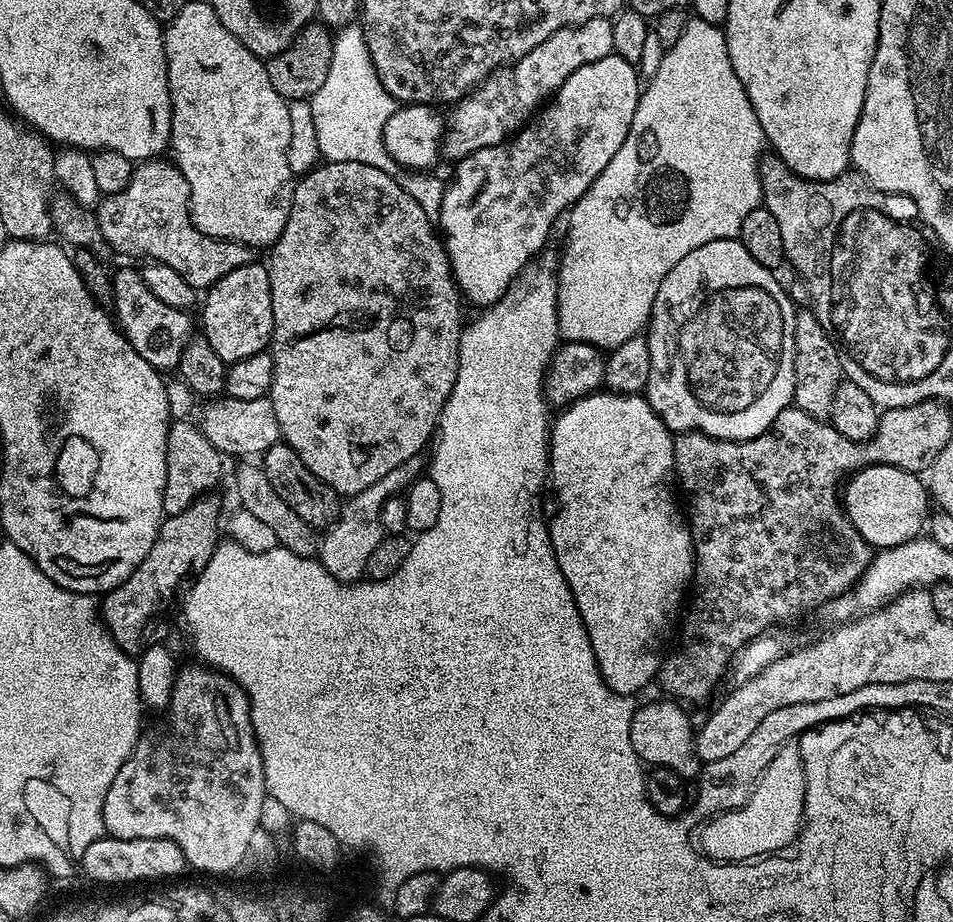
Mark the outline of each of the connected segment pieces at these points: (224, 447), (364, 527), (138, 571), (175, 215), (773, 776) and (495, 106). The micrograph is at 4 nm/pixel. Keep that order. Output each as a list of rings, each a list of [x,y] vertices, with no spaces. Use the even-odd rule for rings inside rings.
[[[227,394],[207,401],[204,413],[198,419],[198,427],[205,438],[217,448],[225,457],[242,456],[238,458],[252,458],[256,452],[263,454],[267,448],[281,443],[280,423],[274,414],[271,399],[254,398],[243,400]]]
[[[419,459],[409,460],[404,467],[390,470],[386,478],[378,478],[374,486],[366,486],[366,490],[349,496],[343,501],[340,517],[323,533],[324,540],[322,536],[318,544],[318,563],[336,580],[356,582],[365,575],[364,567],[370,554],[374,554],[378,542],[382,542],[386,535],[382,522],[384,503],[390,497],[403,493],[407,489],[410,481],[419,473],[416,471],[419,470],[420,463]]]
[[[205,494],[194,501],[182,514],[167,517],[161,523],[150,554],[126,578],[119,588],[113,588],[102,600],[102,623],[121,650],[139,654],[151,648],[152,636],[168,620],[168,611],[177,607],[192,581],[210,562],[221,528],[220,500],[216,494]],[[177,599],[177,600],[176,600]]]
[[[149,158],[133,171],[128,184],[113,196],[104,196],[95,209],[94,220],[99,225],[104,240],[117,253],[129,252],[132,256],[149,256],[148,260],[170,266],[190,282],[190,286],[197,290],[207,290],[220,277],[238,266],[249,263],[250,252],[245,245],[231,240],[216,240],[212,236],[204,236],[192,222],[190,211],[190,197],[186,178],[176,167],[175,163]]]
[[[789,742],[776,749],[774,762],[764,768],[749,800],[740,808],[725,810],[710,819],[703,825],[704,833],[698,840],[698,848],[709,860],[723,862],[726,864],[739,864],[741,862],[752,862],[757,858],[768,858],[773,854],[780,854],[785,851],[788,843],[795,841],[801,835],[804,822],[804,795],[806,794],[806,778],[804,777],[804,759],[800,753],[799,743]]]
[[[597,18],[553,32],[543,44],[537,44],[515,61],[516,69],[512,76],[504,69],[507,67],[497,67],[483,83],[471,89],[472,96],[465,95],[455,105],[457,108],[452,116],[452,128],[456,133],[452,141],[446,144],[446,152],[448,148],[450,155],[464,158],[479,149],[499,145],[505,139],[504,131],[515,133],[525,123],[523,120],[532,111],[537,111],[536,103],[544,99],[547,101],[568,81],[572,73],[584,64],[593,64],[604,56],[613,55],[612,23],[611,19]]]

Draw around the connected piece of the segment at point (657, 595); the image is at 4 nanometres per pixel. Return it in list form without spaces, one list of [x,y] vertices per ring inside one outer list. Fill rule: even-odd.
[[[597,390],[587,396],[584,396],[580,400],[574,401],[574,403],[567,405],[563,409],[564,412],[560,417],[555,417],[554,423],[550,428],[550,484],[556,487],[556,500],[560,503],[560,509],[556,512],[556,517],[553,520],[550,520],[550,535],[552,537],[552,549],[556,552],[556,557],[558,558],[558,566],[562,570],[562,574],[566,578],[566,582],[570,586],[570,590],[572,591],[572,597],[574,598],[574,602],[578,606],[578,610],[580,611],[580,617],[582,618],[582,622],[586,626],[586,630],[588,631],[588,637],[590,638],[590,644],[592,649],[594,650],[594,654],[596,655],[596,661],[598,662],[598,666],[600,667],[600,673],[604,675],[604,680],[608,683],[611,688],[616,692],[622,692],[625,694],[637,694],[636,692],[640,692],[644,687],[647,686],[648,683],[655,681],[657,679],[660,665],[662,663],[662,651],[660,652],[660,643],[663,642],[664,639],[668,636],[668,631],[672,628],[672,623],[676,620],[676,611],[681,608],[686,600],[686,593],[689,591],[690,585],[694,580],[694,549],[692,546],[692,529],[690,527],[689,521],[686,519],[685,513],[684,516],[680,513],[680,508],[676,505],[676,496],[672,493],[672,484],[674,488],[674,473],[676,471],[676,463],[674,462],[674,446],[672,445],[674,436],[673,433],[669,432],[668,428],[662,422],[662,418],[658,418],[658,414],[648,405],[647,399],[643,395],[640,394],[631,394],[631,395],[621,395],[618,392],[609,392],[607,390]]]

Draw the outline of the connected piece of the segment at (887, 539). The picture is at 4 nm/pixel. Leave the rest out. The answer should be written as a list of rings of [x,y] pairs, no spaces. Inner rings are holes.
[[[869,464],[843,485],[842,503],[850,522],[873,549],[883,550],[905,544],[921,535],[924,515],[928,512],[930,492],[919,475],[889,464]]]

